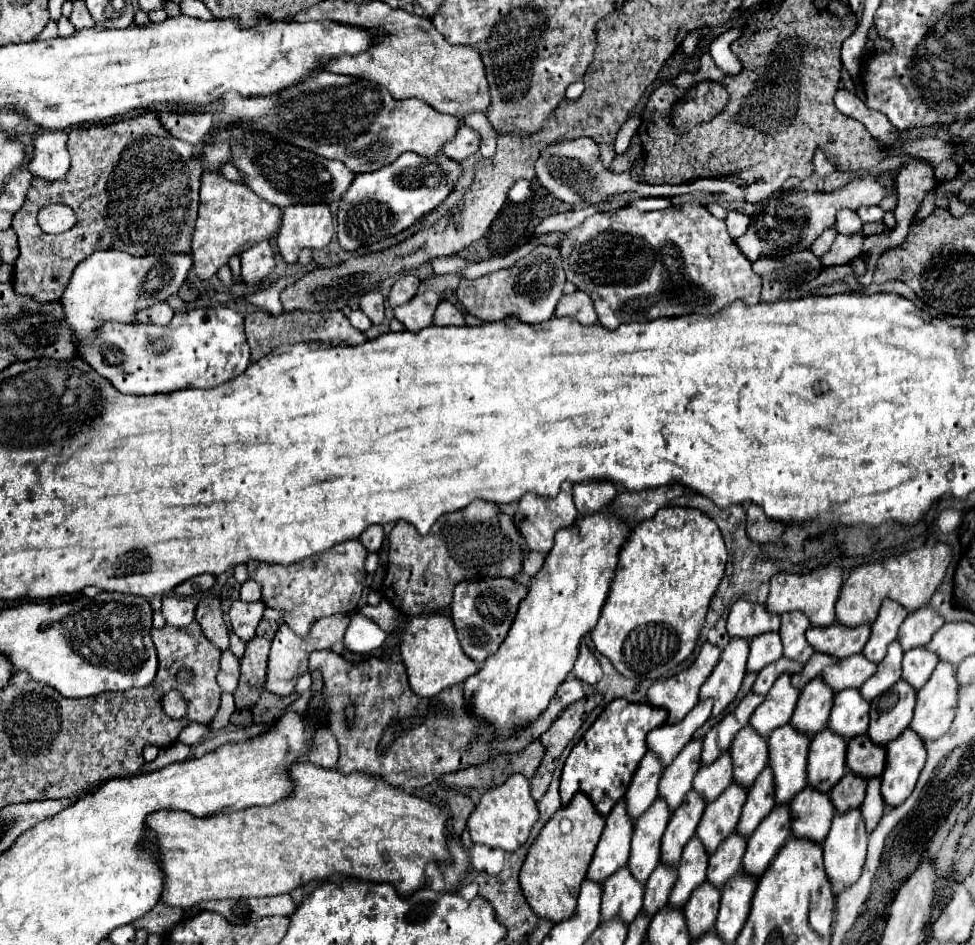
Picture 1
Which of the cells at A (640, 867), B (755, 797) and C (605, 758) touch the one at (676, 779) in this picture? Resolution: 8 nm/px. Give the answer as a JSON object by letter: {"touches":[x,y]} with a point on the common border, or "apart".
{"A":{"touches":[665,803]},"B":"apart","C":"apart"}

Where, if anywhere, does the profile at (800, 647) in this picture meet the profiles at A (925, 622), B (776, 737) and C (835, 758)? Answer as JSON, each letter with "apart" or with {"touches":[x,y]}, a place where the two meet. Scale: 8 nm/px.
{"A":"apart","B":"apart","C":"apart"}

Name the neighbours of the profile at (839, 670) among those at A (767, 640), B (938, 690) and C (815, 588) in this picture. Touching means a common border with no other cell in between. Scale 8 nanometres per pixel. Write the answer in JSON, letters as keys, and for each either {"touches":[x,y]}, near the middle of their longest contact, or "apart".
{"A":"apart","B":"apart","C":"apart"}

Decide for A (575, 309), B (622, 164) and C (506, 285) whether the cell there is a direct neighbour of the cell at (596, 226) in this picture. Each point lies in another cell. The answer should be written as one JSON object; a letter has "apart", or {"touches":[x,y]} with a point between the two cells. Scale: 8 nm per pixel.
{"A":{"touches":[592,301]},"B":"apart","C":{"touches":[561,262]}}

